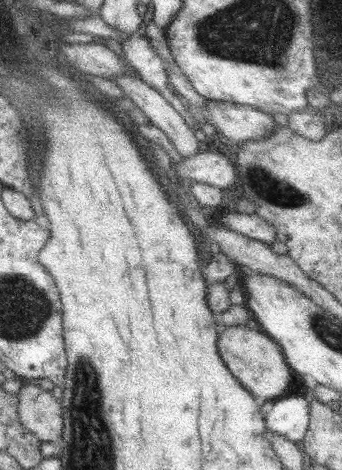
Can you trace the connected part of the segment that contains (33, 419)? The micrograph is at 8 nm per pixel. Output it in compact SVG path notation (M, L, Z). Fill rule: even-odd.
M36 381L24 383L18 398L20 420L28 430L44 442L53 442L58 438L62 440L65 415L61 400Z

